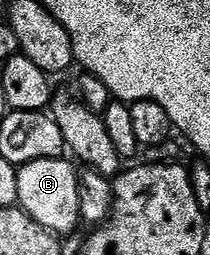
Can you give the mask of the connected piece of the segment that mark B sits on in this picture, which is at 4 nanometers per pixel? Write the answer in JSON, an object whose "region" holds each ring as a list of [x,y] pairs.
{"region":[[[46,158],[38,162],[19,165],[18,204],[34,222],[38,222],[47,232],[56,233],[57,237],[67,237],[81,227],[80,207],[78,206],[78,186],[80,178],[78,168],[71,159]]]}

